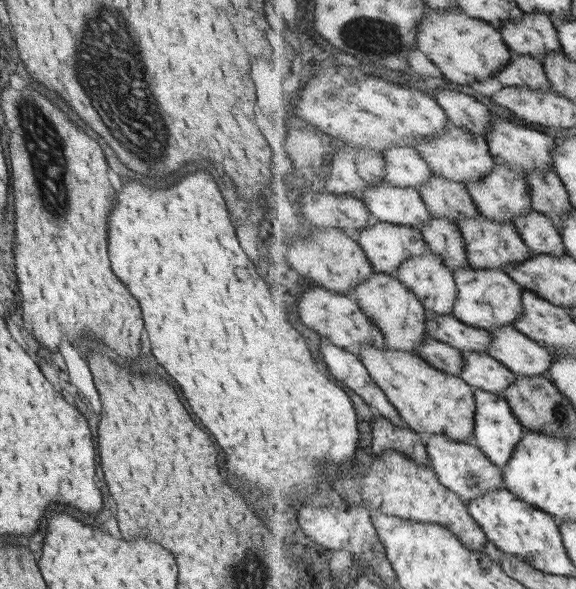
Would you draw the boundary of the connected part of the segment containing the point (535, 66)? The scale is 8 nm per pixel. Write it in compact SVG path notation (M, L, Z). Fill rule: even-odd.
M514 53L510 62L496 77L505 87L526 86L533 90L552 90L544 61L537 60L531 54Z

